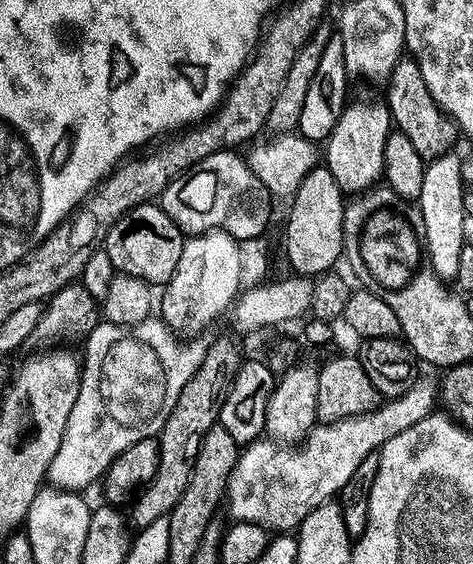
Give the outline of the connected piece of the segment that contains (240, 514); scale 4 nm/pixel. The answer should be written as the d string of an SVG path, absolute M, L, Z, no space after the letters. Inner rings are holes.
M420 377L414 385L397 398L380 403L375 409L361 413L357 417L328 423L318 423L299 445L284 444L272 438L256 439L240 453L239 460L230 474L227 485L227 505L231 508L231 518L234 521L261 523L267 529L279 532L289 532L296 529L301 520L323 502L330 501L342 493L353 472L361 464L365 456L376 453L379 449L413 424L419 423L430 415L437 404L436 383Z

